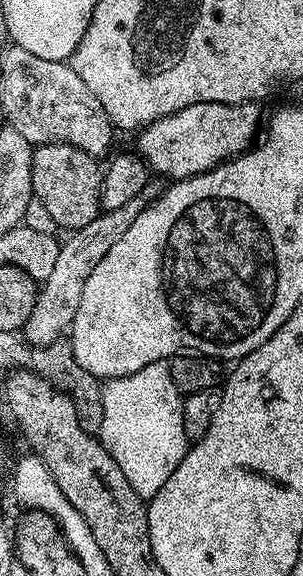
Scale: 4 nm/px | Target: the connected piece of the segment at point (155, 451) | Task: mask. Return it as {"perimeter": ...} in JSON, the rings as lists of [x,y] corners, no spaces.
{"perimeter":[[[157,360],[131,376],[117,376],[115,380],[107,380],[102,384],[102,427],[100,439],[102,445],[112,454],[116,466],[124,470],[124,478],[132,482],[132,490],[140,494],[142,499],[149,501],[172,478],[176,466],[186,457],[188,441],[184,434],[184,410],[182,402],[184,393],[176,386],[176,382],[170,373],[169,363]]]}

